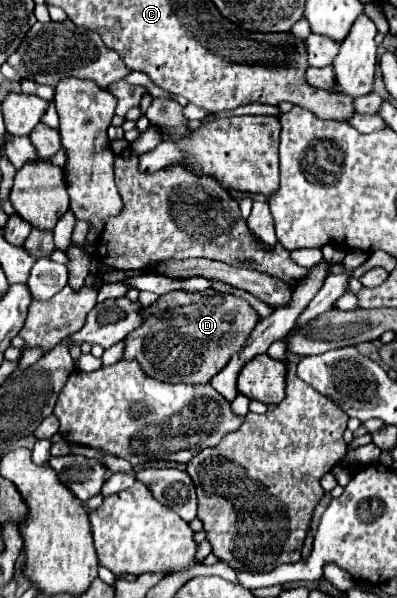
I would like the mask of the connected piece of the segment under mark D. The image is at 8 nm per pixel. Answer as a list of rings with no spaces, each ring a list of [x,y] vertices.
[[[214,289],[206,293],[166,293],[146,307],[144,315],[144,325],[124,339],[124,359],[140,361],[142,369],[158,381],[190,385],[210,383],[210,379],[226,367],[230,357],[244,347],[260,319],[246,299]]]

